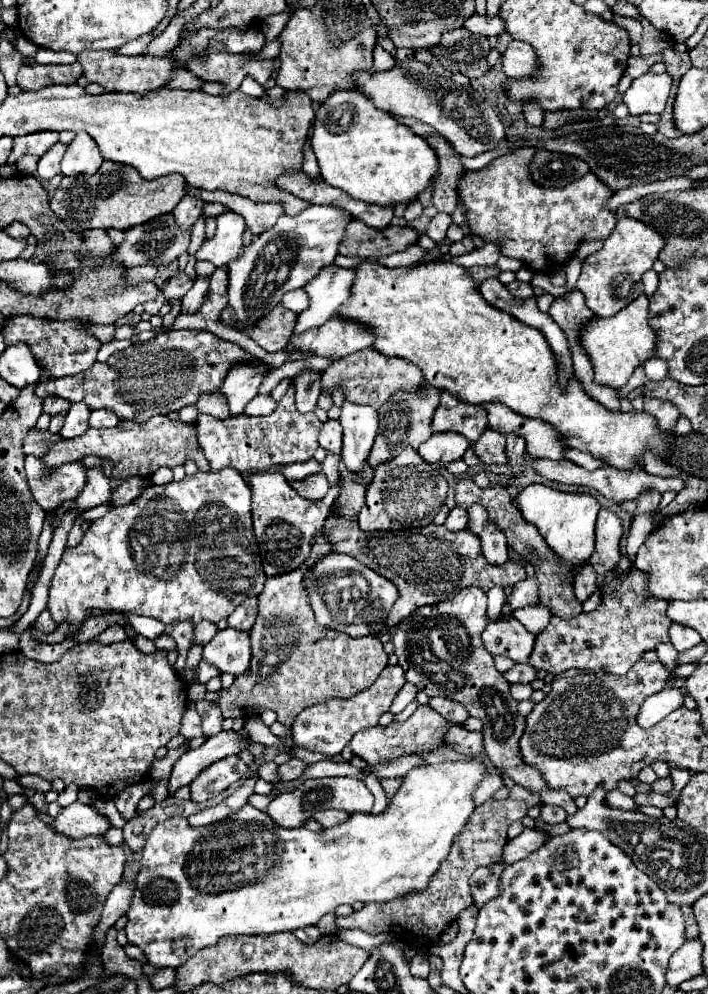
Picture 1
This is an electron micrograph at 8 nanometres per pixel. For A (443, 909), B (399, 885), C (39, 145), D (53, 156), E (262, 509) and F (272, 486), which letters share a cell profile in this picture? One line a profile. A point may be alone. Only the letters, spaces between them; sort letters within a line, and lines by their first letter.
A
B
C
D
E F

